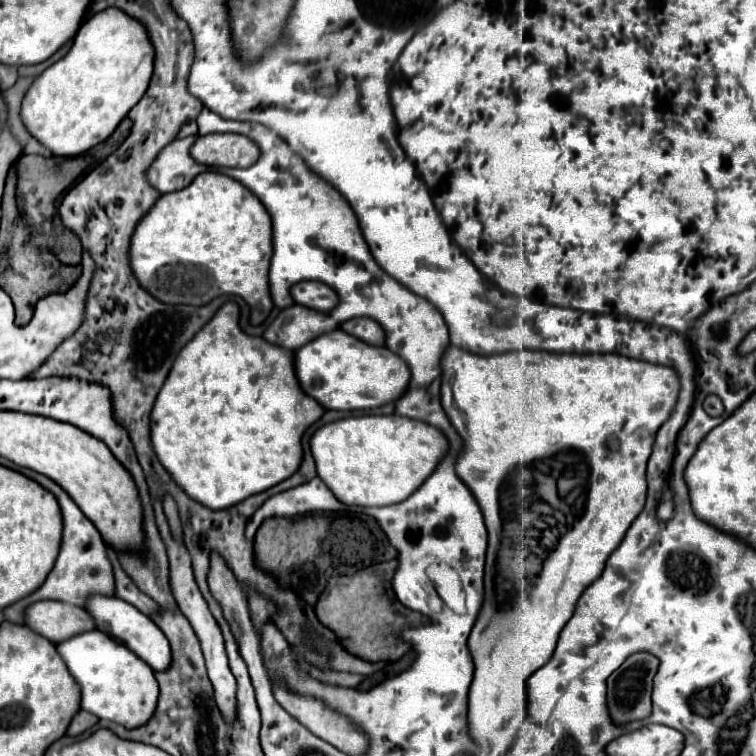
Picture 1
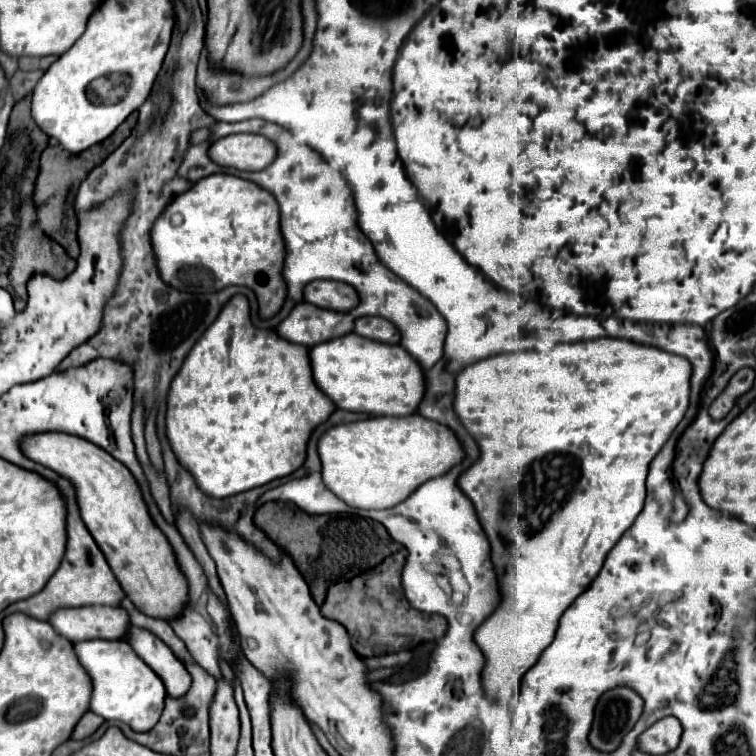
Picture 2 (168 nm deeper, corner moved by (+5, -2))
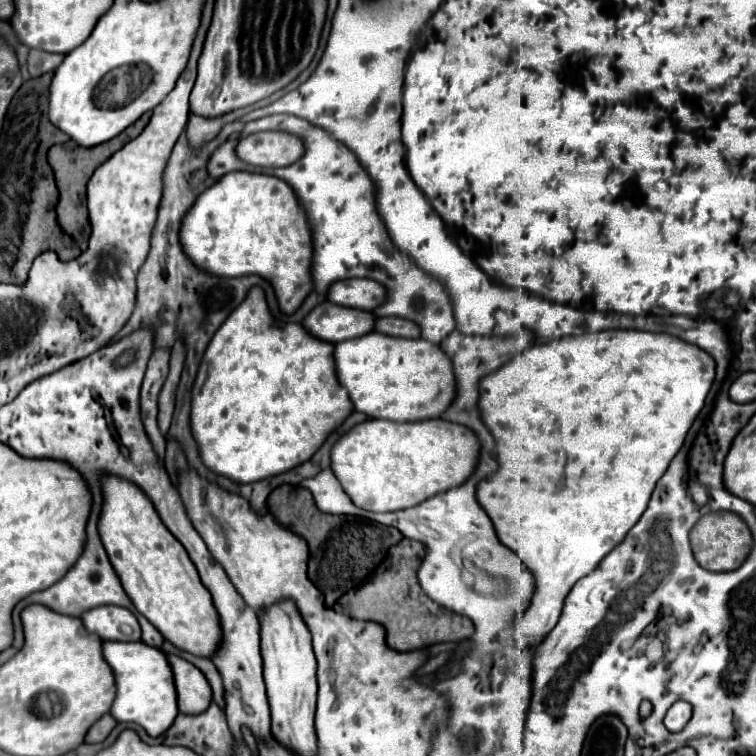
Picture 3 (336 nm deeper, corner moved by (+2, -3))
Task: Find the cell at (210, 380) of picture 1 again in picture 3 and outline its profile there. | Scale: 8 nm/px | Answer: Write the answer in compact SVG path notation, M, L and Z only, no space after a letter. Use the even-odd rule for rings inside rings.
M252 287L244 299L244 303L240 303L240 307L236 307L228 319L220 325L220 329L214 333L212 341L208 343L204 357L200 361L198 367L198 375L194 379L192 385L192 409L190 409L190 429L192 429L192 437L198 443L198 451L200 451L200 459L202 463L214 471L216 475L224 475L236 483L254 483L254 481L262 481L280 473L286 473L302 463L306 463L316 451L318 447L324 443L324 439L328 437L330 431L334 431L350 413L352 413L352 401L348 399L348 393L336 383L336 379L332 379L332 343L320 341L312 335L308 335L304 331L304 327L300 323L288 323L284 327L278 327L268 311L266 299L264 299L264 291L260 287Z

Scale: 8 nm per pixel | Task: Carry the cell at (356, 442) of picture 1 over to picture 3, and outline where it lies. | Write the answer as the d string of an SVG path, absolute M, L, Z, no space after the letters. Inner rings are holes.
M366 419L334 443L330 459L336 479L356 507L386 513L414 507L448 487L460 485L472 475L478 451L478 437L468 427L444 419L414 423Z

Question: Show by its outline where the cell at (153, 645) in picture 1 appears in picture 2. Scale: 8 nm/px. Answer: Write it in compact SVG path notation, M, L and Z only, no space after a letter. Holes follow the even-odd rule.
M131 626L127 630L127 638L129 638L129 644L133 646L133 650L141 658L145 658L145 662L161 676L161 680L167 688L167 694L171 698L181 698L181 694L185 694L185 690L189 690L191 678L185 670L185 664L169 650L169 646L165 646L165 642L161 642L151 632L139 630L135 626Z

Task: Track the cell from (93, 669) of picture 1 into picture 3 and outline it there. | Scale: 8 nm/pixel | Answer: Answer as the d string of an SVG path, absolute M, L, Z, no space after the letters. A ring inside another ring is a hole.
M142 641L136 643L102 643L102 657L110 665L116 681L116 697L110 707L110 715L120 723L136 723L146 729L148 735L162 735L172 719L178 715L176 689L172 683L172 671L164 653Z

